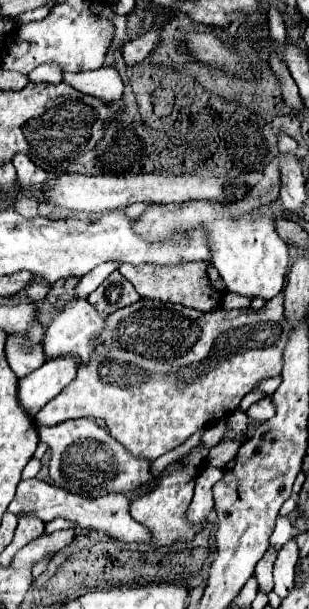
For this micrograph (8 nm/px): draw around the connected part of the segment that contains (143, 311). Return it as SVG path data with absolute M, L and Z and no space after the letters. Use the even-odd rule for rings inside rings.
M285 291L265 301L259 309L245 307L225 311L217 307L207 313L185 305L139 299L109 317L109 327L105 329L105 335L101 335L101 343L97 343L89 367L81 365L77 379L37 413L37 423L57 425L83 415L103 419L109 433L133 455L157 459L185 443L201 427L209 427L217 419L237 411L241 399L261 379L281 375L289 331L291 323L285 319Z

